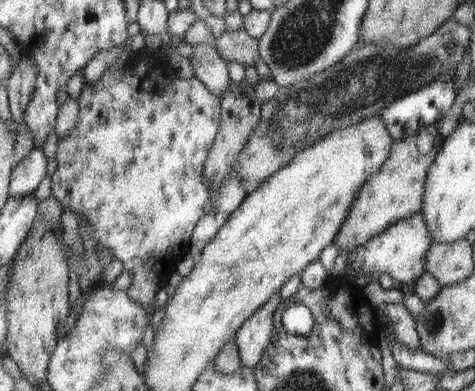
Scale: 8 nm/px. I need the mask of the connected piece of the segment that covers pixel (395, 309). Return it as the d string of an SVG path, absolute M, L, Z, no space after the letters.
M384 303L377 308L383 310L392 321L397 339L405 342L411 349L420 349L422 340L418 334L415 316L405 303Z

